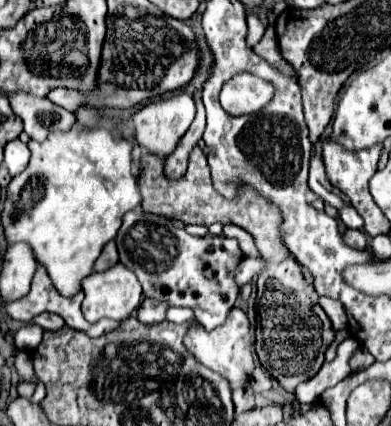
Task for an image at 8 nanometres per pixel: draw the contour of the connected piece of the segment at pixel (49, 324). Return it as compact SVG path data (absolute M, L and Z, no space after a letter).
M38 314L34 318L34 324L38 324L44 330L58 330L58 328L64 326L64 320L60 316L56 316L56 314Z

